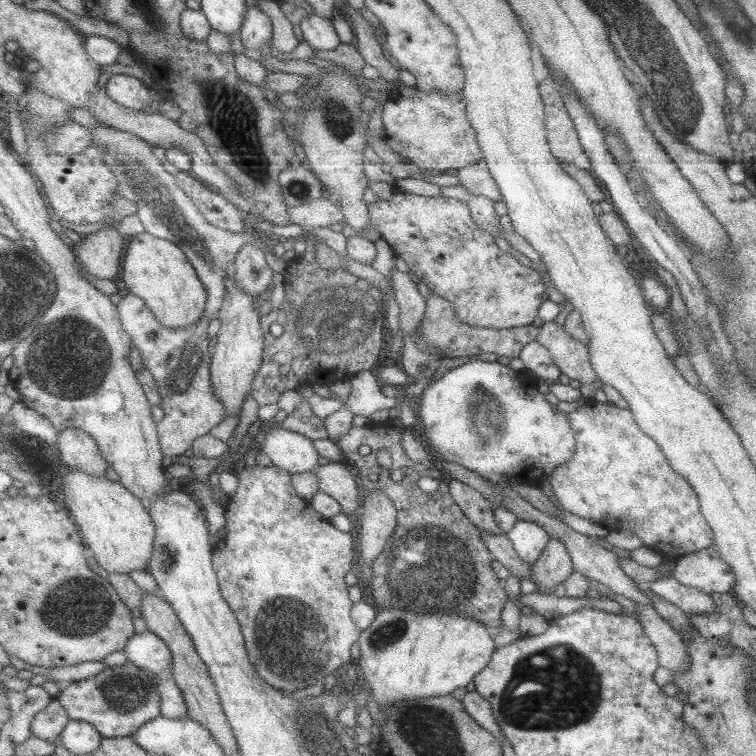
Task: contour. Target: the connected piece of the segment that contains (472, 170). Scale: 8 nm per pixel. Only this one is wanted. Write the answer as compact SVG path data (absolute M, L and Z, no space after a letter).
M483 159L456 169L456 171L454 182L463 186L467 192L475 196L484 196L493 202L501 200L501 193L493 177L488 173L487 165Z

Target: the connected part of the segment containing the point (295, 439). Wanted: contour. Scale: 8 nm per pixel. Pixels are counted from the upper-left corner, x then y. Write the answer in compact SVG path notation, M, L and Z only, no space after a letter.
M272 423L266 426L262 450L275 466L288 470L291 474L316 472L321 460L321 453L312 438Z

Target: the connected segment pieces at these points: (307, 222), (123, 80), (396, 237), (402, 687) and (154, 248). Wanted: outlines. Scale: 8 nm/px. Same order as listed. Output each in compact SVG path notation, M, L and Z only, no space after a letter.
M326 195L310 203L290 207L290 218L293 223L303 228L323 228L331 224L345 222L342 207L326 199Z
M114 74L105 86L109 97L127 108L145 110L151 103L149 88L135 76Z
M399 191L397 194L392 194L391 199L385 200L378 198L374 203L371 203L370 215L372 218L372 224L375 224L375 226L379 228L382 238L389 244L393 254L396 257L403 259L403 262L408 266L408 270L414 272L415 276L421 279L421 282L429 288L429 291L431 291L432 294L447 300L453 306L453 311L455 312L457 319L461 320L468 326L473 326L474 328L505 329L531 325L533 320L537 318L537 310L539 306L545 300L548 300L546 286L542 281L542 276L536 270L535 265L530 267L523 266L512 255L501 251L495 245L493 235L489 235L487 231L483 231L483 229L479 229L479 227L477 227L475 221L471 219L471 215L469 215L467 204L463 203L463 201L444 197L442 194L429 197Z
M397 607L383 609L377 615L375 622L367 630L362 631L358 642L361 647L359 672L357 677L352 679L352 684L361 691L369 691L384 716L387 716L387 709L391 703L403 702L405 699L449 695L455 688L463 688L482 668L485 668L492 652L496 649L487 627L470 616L439 611L416 613Z
M145 230L132 238L126 250L123 270L123 281L130 293L146 302L146 306L163 327L197 327L204 320L209 299L208 289L178 244L153 236Z

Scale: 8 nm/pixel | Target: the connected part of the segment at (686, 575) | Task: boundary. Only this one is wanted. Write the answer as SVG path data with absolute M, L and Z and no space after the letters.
M713 545L697 552L671 560L671 576L685 586L696 588L701 592L723 594L729 592L735 577Z

